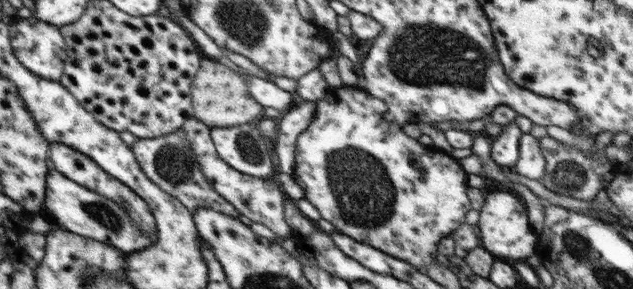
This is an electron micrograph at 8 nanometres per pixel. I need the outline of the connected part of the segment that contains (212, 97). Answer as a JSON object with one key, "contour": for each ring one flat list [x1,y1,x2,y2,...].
{"contour":[[201,59,199,70,191,84,194,117,209,128,229,128,249,124,263,114,263,106,257,104,243,82,243,78,231,68,213,59]]}

